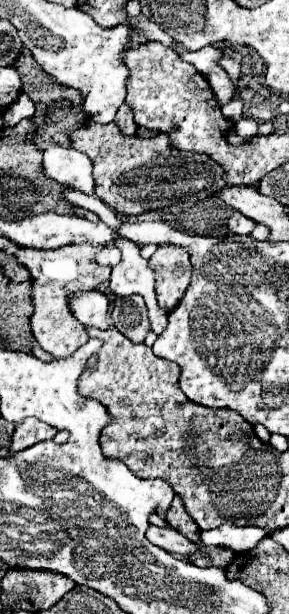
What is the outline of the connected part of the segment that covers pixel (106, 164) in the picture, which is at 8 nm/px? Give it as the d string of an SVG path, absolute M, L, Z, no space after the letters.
M86 123L70 135L70 141L70 147L84 151L94 163L96 195L122 215L136 217L180 201L198 203L210 195L216 195L220 187L228 187L228 181L224 179L224 167L220 167L220 163L208 155L172 147L168 135L164 133L142 139L136 135L124 135L114 123Z

